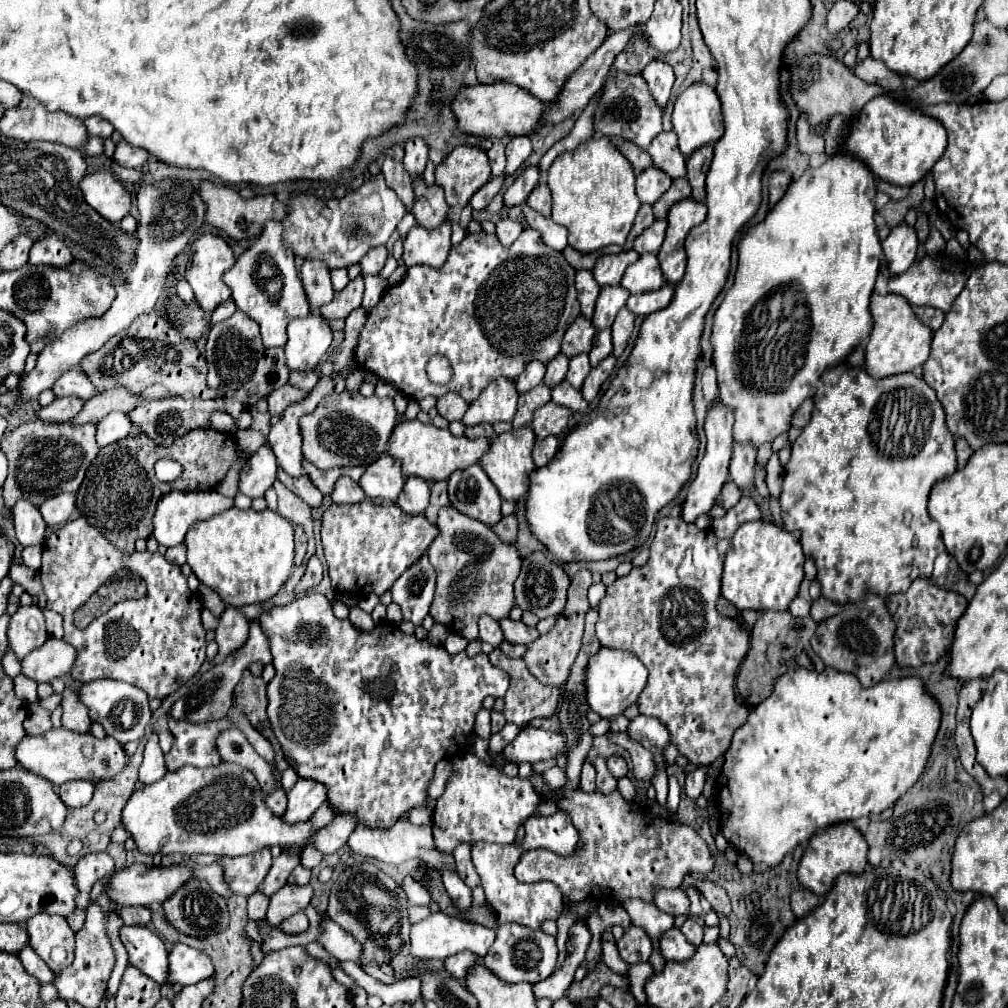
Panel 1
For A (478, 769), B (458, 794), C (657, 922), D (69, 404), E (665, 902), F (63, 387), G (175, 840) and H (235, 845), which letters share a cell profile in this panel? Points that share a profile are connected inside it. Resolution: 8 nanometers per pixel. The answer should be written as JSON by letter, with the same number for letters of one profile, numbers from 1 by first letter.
{"A":1,"B":1,"C":2,"D":3,"E":4,"F":5,"G":6,"H":6}

